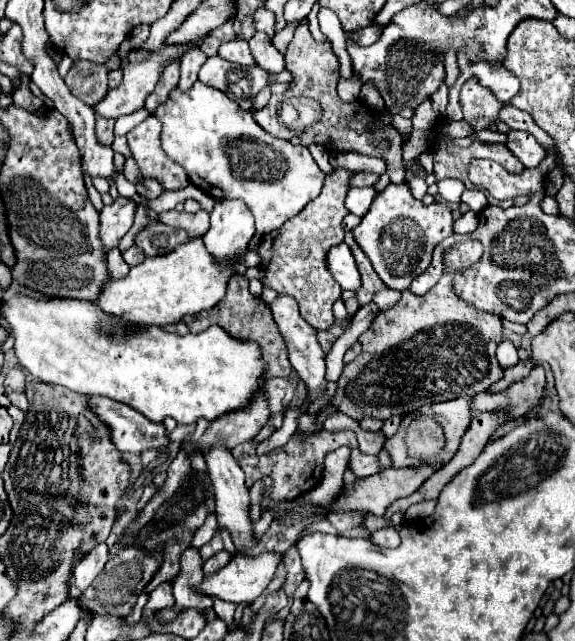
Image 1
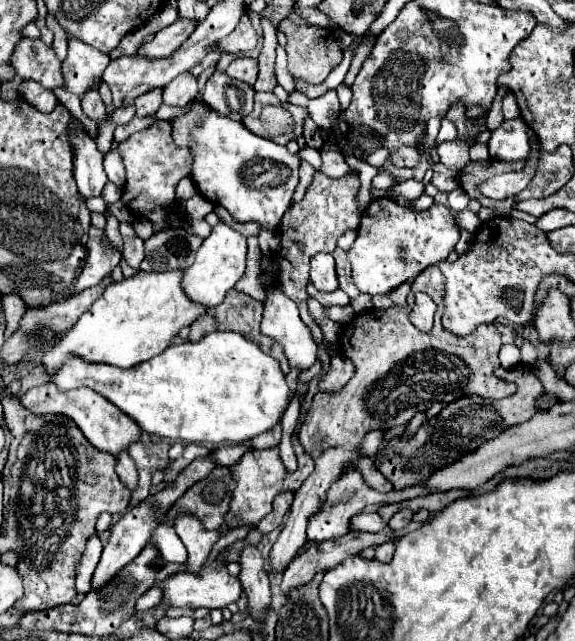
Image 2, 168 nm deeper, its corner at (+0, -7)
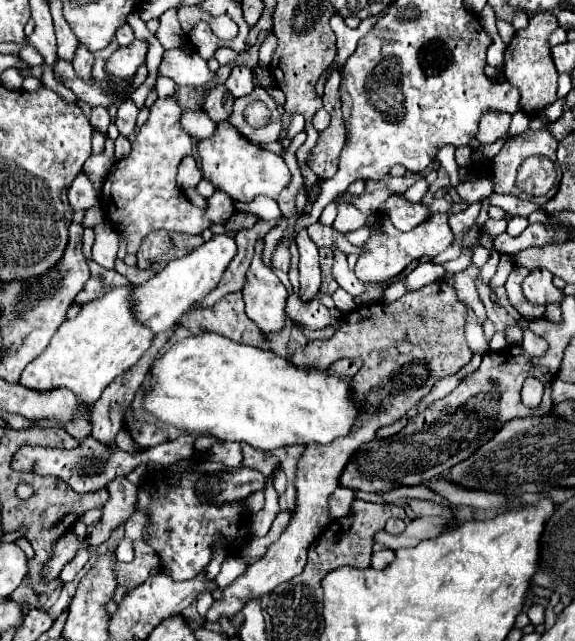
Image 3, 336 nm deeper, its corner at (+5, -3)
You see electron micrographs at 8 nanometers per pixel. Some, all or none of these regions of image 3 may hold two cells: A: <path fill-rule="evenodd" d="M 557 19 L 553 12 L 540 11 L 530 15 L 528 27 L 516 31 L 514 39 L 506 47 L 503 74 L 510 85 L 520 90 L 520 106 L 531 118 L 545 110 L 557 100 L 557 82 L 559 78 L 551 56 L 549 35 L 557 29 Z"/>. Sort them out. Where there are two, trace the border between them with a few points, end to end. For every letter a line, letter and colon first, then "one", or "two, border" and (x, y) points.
A: one

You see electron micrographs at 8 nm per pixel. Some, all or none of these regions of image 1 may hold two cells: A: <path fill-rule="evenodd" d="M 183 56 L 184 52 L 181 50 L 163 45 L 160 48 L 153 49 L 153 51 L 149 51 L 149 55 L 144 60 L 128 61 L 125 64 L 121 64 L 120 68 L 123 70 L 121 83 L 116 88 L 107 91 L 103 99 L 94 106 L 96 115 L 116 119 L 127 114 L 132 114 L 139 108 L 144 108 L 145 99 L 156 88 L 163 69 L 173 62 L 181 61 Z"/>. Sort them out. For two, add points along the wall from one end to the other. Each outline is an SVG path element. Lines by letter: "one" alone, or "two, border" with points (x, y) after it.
A: one

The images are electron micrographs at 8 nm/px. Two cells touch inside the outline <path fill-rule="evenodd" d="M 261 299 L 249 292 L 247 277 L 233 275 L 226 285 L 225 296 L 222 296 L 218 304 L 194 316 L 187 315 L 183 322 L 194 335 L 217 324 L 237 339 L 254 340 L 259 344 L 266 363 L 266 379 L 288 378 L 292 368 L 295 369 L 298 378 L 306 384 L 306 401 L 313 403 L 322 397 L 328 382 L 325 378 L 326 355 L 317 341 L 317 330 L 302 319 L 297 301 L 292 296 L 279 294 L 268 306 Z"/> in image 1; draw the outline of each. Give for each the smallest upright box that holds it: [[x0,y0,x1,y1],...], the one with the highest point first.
[[183,275,291,379],[269,294,327,403]]

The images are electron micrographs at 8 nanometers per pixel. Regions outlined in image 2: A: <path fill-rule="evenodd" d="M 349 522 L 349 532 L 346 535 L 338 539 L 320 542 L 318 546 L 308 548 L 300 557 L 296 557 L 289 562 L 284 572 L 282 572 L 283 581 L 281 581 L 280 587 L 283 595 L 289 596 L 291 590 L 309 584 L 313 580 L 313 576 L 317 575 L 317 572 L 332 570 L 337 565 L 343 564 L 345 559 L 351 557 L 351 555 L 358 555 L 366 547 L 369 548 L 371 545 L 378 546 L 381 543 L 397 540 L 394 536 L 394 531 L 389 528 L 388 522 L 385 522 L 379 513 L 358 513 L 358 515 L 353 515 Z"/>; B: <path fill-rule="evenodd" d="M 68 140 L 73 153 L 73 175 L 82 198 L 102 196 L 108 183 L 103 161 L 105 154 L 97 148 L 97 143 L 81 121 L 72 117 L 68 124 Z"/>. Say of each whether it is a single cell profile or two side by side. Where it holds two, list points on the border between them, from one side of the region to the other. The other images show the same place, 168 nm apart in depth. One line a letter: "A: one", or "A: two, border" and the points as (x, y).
A: two, border (388, 526), (376, 532), (349, 531)
B: one

